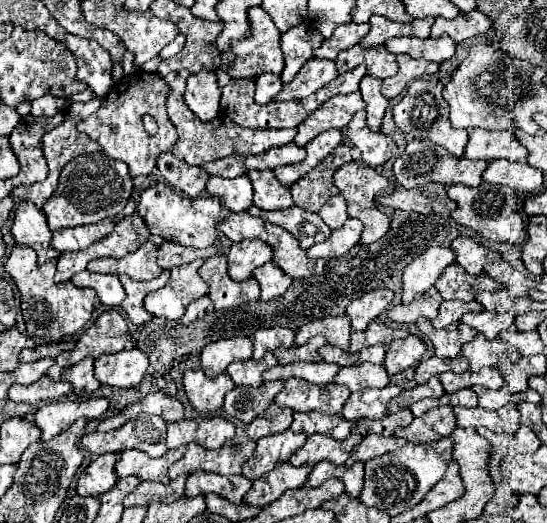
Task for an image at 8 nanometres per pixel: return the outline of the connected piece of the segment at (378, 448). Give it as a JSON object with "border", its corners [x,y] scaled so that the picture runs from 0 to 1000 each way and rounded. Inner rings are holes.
{"border":[[[671,832],[664,836],[664,843],[649,855],[649,862],[642,866],[642,874],[631,881],[631,889],[645,889],[653,881],[671,885],[682,874],[737,859],[744,851],[744,843],[722,839],[722,836],[697,836],[697,832]]]}

